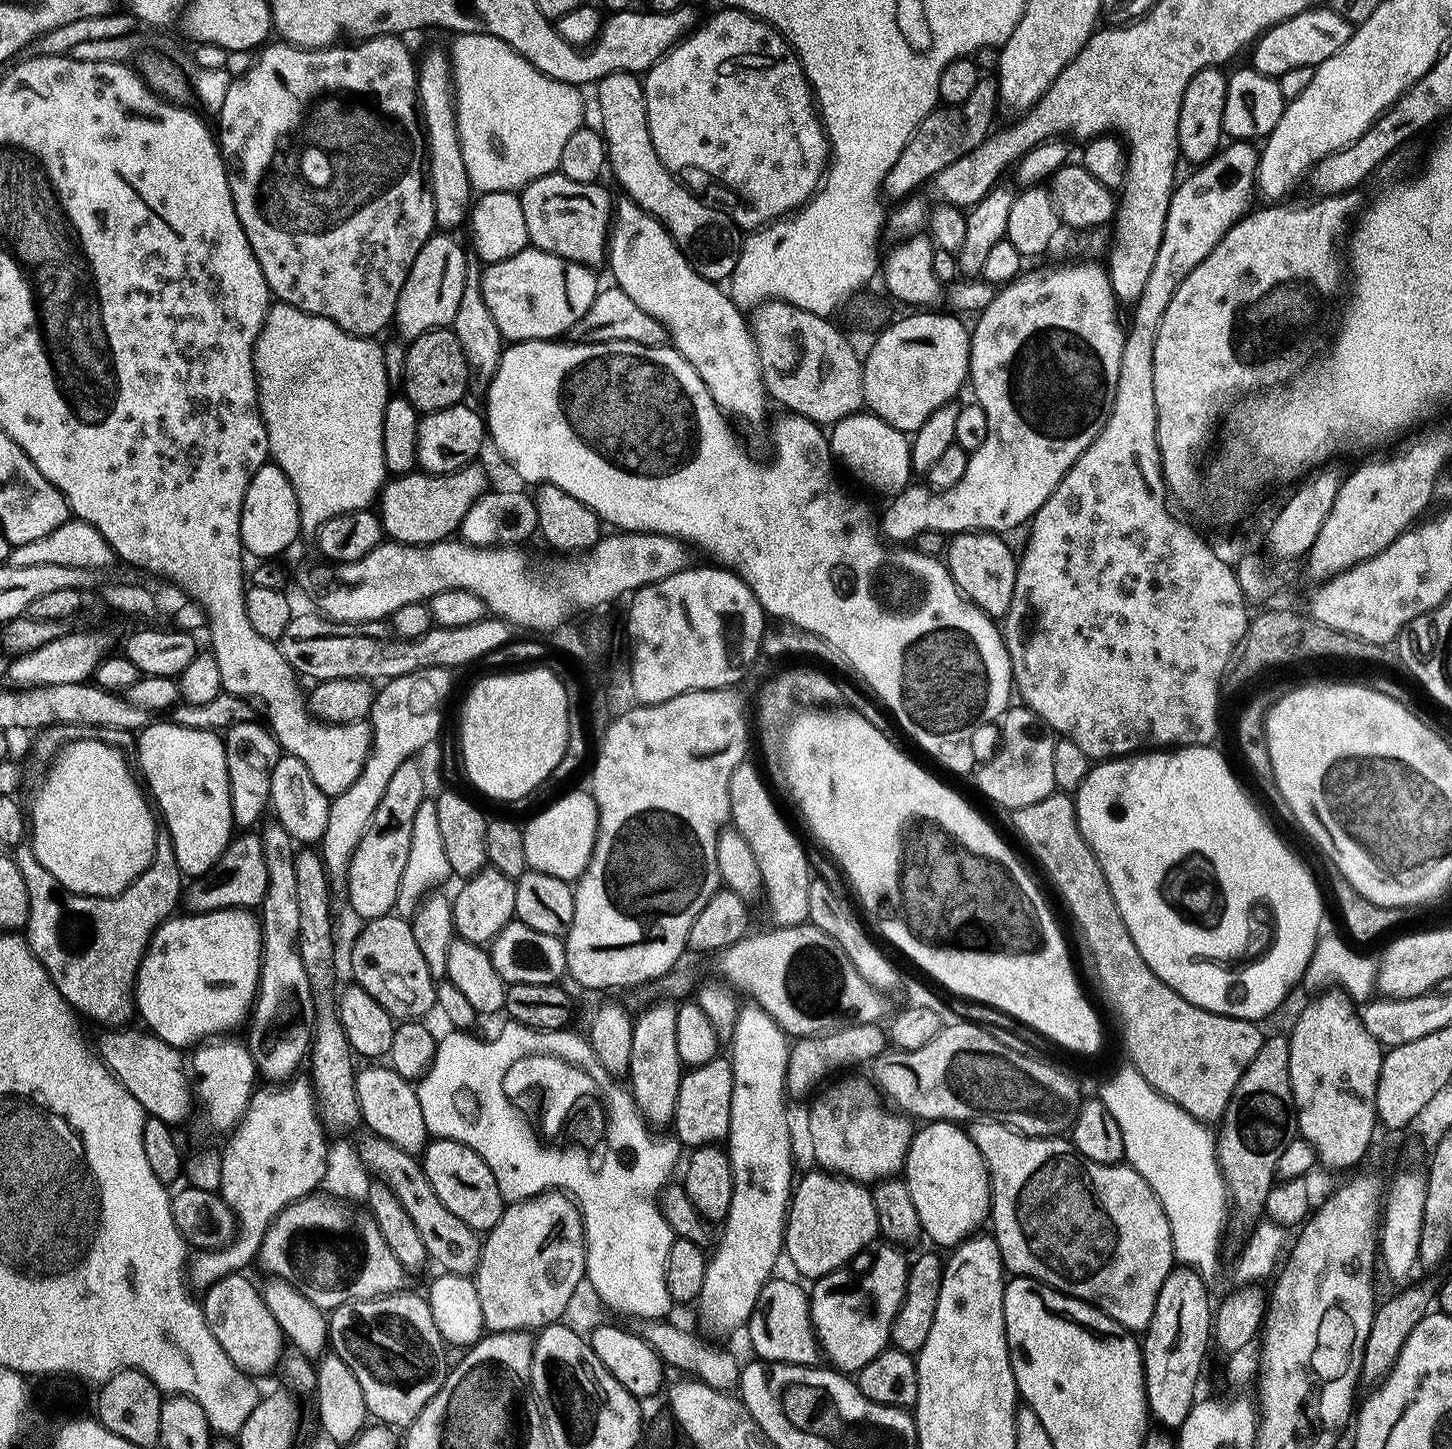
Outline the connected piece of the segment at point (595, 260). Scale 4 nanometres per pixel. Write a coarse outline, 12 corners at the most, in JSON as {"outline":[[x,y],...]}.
{"outline":[[559,174],[519,193],[531,247],[603,265],[614,200]]}

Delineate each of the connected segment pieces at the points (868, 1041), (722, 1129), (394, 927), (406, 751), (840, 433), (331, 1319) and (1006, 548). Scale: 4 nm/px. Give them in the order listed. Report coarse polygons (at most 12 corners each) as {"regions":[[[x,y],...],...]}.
{"regions":[[[863,1023],[799,1037],[785,1093],[809,1099],[829,1074],[885,1055],[886,1032]],[[732,1066],[685,1071],[672,1115],[688,1150],[728,1139]],[[367,921],[353,983],[393,1021],[435,1009],[436,982],[411,921]],[[447,668],[373,697],[372,750],[331,797],[324,861],[350,862],[398,768],[440,736]],[[861,410],[831,425],[833,457],[895,496],[914,473],[907,433]],[[423,1295],[331,1309],[369,1417],[407,1426],[450,1359]],[[955,533],[944,561],[995,620],[1013,601],[1019,561],[1003,535]]]}

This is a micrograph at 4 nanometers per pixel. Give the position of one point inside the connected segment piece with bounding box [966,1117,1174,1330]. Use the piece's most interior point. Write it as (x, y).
(1095, 1231)

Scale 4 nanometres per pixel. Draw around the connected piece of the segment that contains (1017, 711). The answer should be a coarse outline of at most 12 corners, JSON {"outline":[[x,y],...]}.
{"outline":[[1031,711],[1004,713],[1000,753],[976,772],[1007,810],[1057,791],[1057,737]]}

